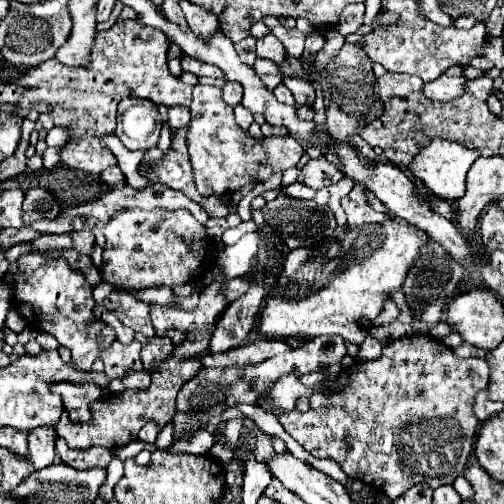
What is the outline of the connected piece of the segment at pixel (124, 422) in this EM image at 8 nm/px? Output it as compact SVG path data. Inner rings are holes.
M171 357L164 362L164 369L160 373L154 373L151 376L151 384L146 391L126 389L123 393L102 397L90 407L92 419L88 423L74 425L68 419L60 419L60 423L56 425L56 433L58 433L58 437L66 439L66 443L72 449L86 449L86 447L94 447L94 445L116 449L116 447L124 447L124 445L136 441L138 431L148 421L154 421L160 429L164 429L176 415L178 391L182 389L182 385L186 381L190 381L200 371L200 367L202 367L202 363L198 359L182 361L182 359Z

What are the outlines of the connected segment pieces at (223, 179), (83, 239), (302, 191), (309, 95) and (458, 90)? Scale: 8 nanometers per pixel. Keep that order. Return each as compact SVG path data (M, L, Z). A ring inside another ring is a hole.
M196 85L190 105L192 121L186 135L188 155L194 167L194 179L200 195L224 195L244 189L246 185L268 181L274 173L284 173L296 167L304 155L302 145L292 137L256 139L234 121L234 109L222 99L220 87Z
M76 231L72 233L72 239L74 239L74 249L80 251L82 255L92 255L94 247L96 247L96 239L90 231Z
M292 183L292 185L286 187L284 191L286 191L286 195L290 195L290 197L298 197L298 199L312 199L312 197L316 195L314 189L310 189L310 187L302 185L302 183Z
M284 77L282 83L292 91L294 99L296 99L296 105L312 105L314 103L314 87L310 81L306 79L290 79L290 77Z
M450 67L450 71L444 71L438 79L424 83L424 95L434 101L450 101L464 93L466 79L462 77L460 67Z

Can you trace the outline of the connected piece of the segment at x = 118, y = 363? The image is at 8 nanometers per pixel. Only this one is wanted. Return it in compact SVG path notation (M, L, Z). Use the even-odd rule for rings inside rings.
M114 341L108 349L104 349L100 353L100 359L104 361L104 373L110 377L110 379L116 379L116 377L124 377L126 371L134 369L134 371L140 371L142 367L142 361L140 361L140 341L132 341L128 345L122 345L118 341Z

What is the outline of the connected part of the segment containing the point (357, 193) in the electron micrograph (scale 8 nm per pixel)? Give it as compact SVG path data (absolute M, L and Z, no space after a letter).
M356 185L350 195L342 199L342 209L348 215L348 225L358 227L364 223L384 223L388 219L388 213L378 213L370 207L366 197L366 187Z

